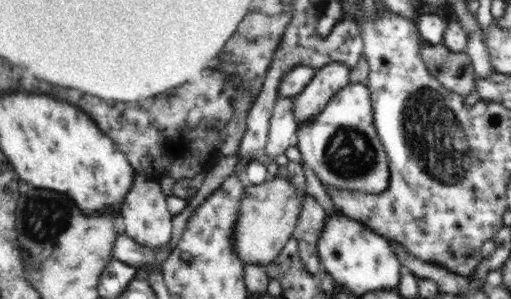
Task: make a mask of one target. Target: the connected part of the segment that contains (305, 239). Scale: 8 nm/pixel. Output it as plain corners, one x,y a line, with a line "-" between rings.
312,196
304,197
292,238
298,242
298,252
300,252
302,264
306,268
306,272
310,272
310,274
325,270
320,260
320,254
318,254
318,239
324,231
326,218
327,213
322,204

